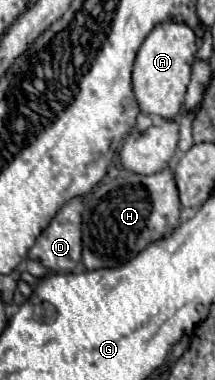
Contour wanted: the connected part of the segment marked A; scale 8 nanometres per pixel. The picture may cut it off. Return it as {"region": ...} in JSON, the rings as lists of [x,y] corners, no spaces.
{"region":[[[160,23],[142,43],[134,69],[132,69],[132,91],[138,107],[146,115],[158,115],[166,121],[174,119],[184,107],[186,87],[190,83],[190,69],[196,53],[196,35],[190,27],[180,23]]]}

